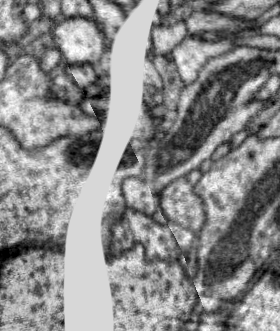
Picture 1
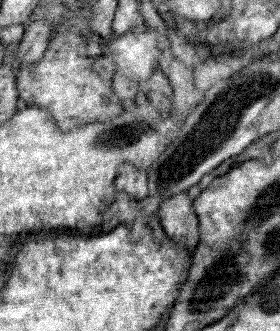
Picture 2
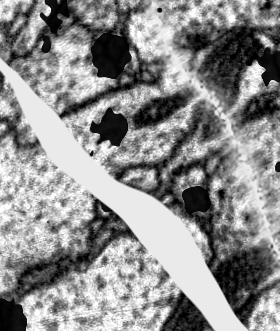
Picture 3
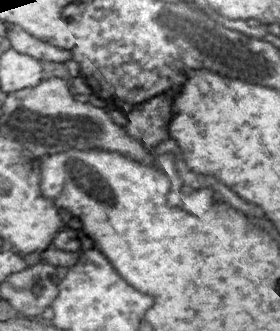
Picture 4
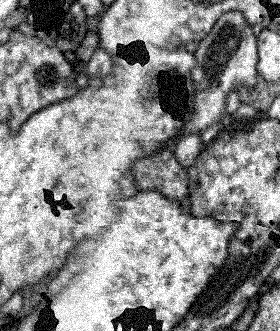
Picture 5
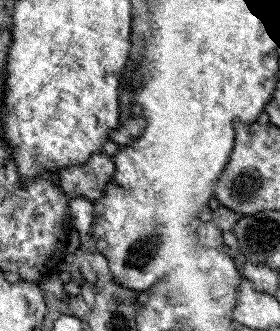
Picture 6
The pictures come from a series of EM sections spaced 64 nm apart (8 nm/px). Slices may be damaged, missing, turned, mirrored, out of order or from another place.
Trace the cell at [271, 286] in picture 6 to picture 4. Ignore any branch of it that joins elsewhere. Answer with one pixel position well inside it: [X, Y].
[0, 265]

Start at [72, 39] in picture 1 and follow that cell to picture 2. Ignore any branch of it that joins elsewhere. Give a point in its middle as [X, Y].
[136, 56]

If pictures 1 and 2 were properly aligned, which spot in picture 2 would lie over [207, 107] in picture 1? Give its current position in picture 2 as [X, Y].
[210, 126]

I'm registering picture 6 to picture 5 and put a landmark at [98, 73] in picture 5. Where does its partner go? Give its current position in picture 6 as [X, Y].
[205, 219]

